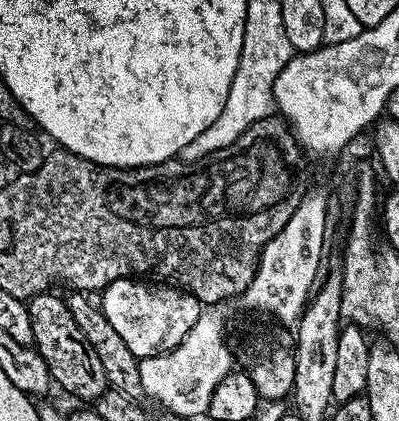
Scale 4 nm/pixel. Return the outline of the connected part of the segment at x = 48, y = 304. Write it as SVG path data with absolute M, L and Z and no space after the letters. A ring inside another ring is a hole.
M38 292L28 300L31 315L33 345L43 357L52 382L69 395L81 399L83 403L93 403L96 397L101 397L105 389L110 388L107 371L103 371L103 363L99 363L99 355L95 355L95 347L85 338L85 334L77 325L66 300L60 296Z

